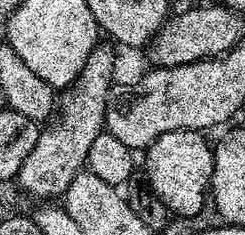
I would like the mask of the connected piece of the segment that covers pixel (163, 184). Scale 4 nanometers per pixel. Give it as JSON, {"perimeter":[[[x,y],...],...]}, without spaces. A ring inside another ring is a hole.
{"perimeter":[[[196,129],[167,131],[155,139],[148,149],[144,150],[145,170],[143,176],[154,197],[168,207],[170,214],[181,217],[197,217],[201,208],[207,205],[213,180],[214,146],[204,132]]]}

